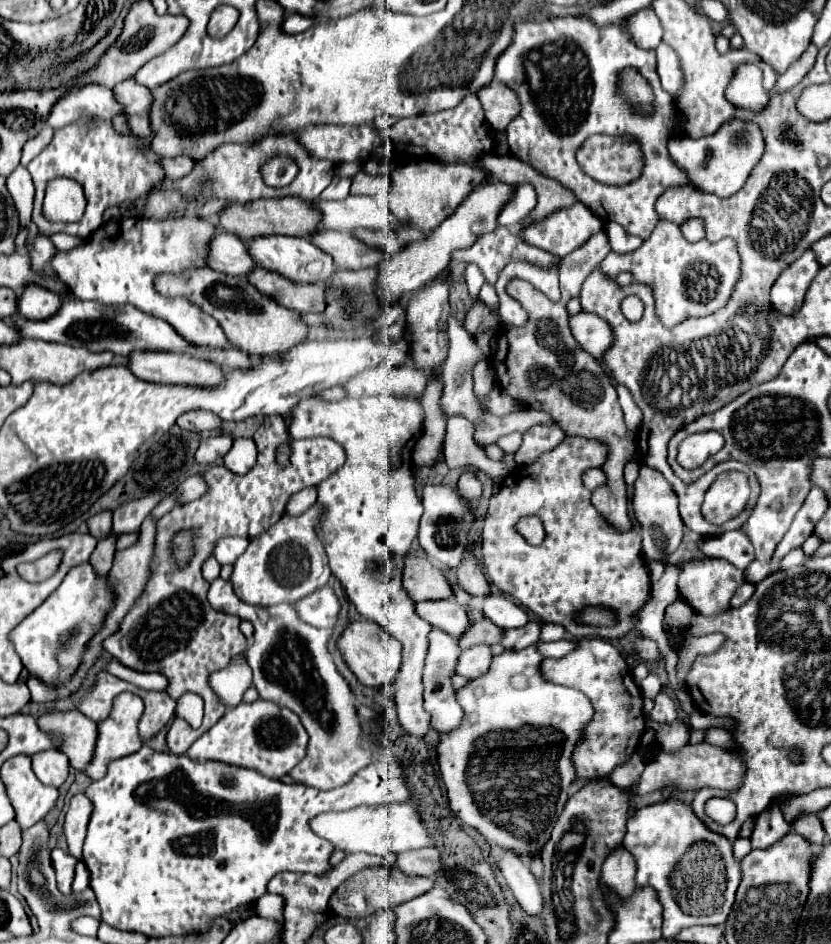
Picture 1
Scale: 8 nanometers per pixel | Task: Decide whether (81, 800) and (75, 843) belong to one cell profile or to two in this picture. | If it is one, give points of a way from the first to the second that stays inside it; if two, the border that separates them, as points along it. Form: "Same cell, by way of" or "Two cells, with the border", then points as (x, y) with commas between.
Same cell, by way of (78, 836)

